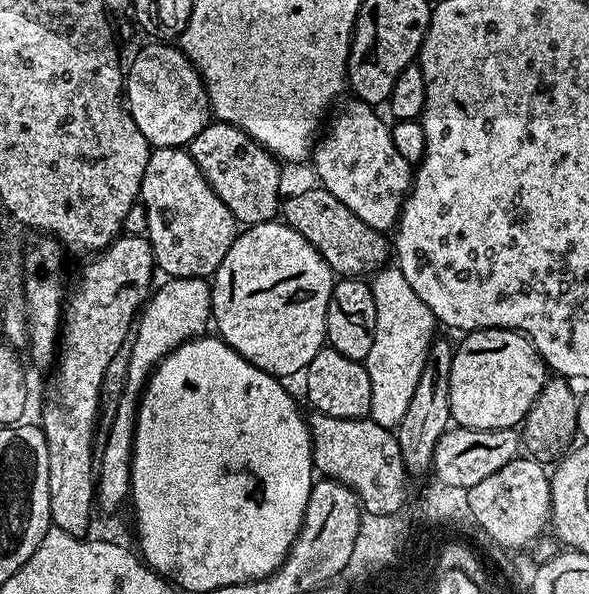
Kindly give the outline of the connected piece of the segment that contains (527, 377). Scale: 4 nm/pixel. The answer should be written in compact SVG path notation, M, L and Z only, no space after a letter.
M490 328L463 335L450 368L450 412L456 426L471 430L510 430L519 427L542 392L550 371L534 344L516 330Z

